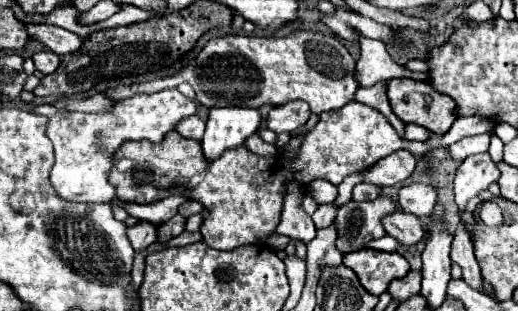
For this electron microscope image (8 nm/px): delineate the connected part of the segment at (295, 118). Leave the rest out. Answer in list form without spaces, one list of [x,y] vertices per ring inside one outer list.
[[[288,102],[286,106],[276,106],[266,116],[266,126],[276,132],[294,132],[296,128],[304,126],[310,118],[310,106],[306,102]]]

